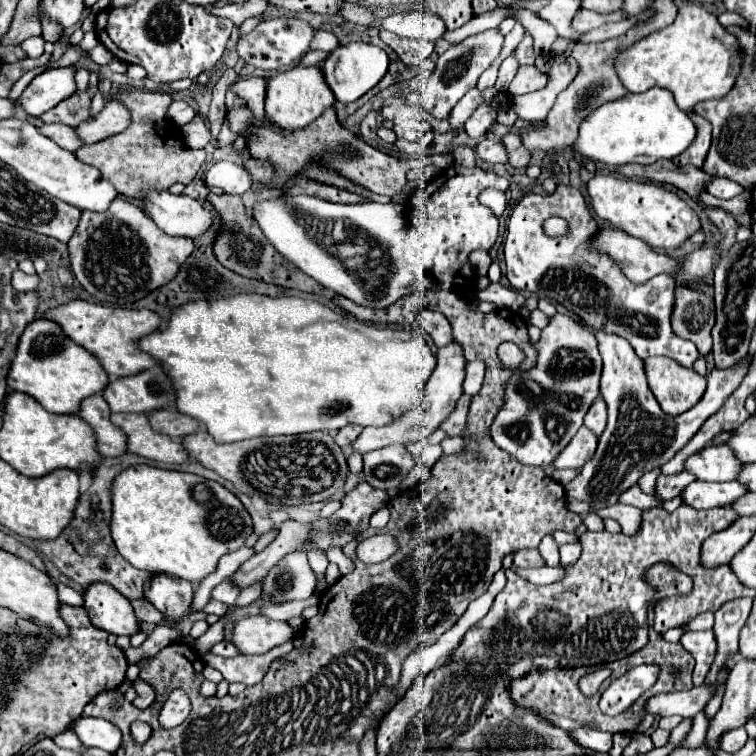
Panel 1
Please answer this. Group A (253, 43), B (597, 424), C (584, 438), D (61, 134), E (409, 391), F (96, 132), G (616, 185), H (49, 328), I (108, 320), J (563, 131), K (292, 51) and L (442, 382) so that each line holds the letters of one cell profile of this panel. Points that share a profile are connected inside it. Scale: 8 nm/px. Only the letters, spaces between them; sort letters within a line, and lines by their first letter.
A K
B
C
D
E
F
G
H
I
J
L

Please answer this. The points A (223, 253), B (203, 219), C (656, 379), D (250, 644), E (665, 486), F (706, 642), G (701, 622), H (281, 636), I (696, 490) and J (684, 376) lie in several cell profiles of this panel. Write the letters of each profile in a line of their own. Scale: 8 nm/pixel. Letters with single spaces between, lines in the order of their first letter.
A
B
C J
D H
E
F
G
I

